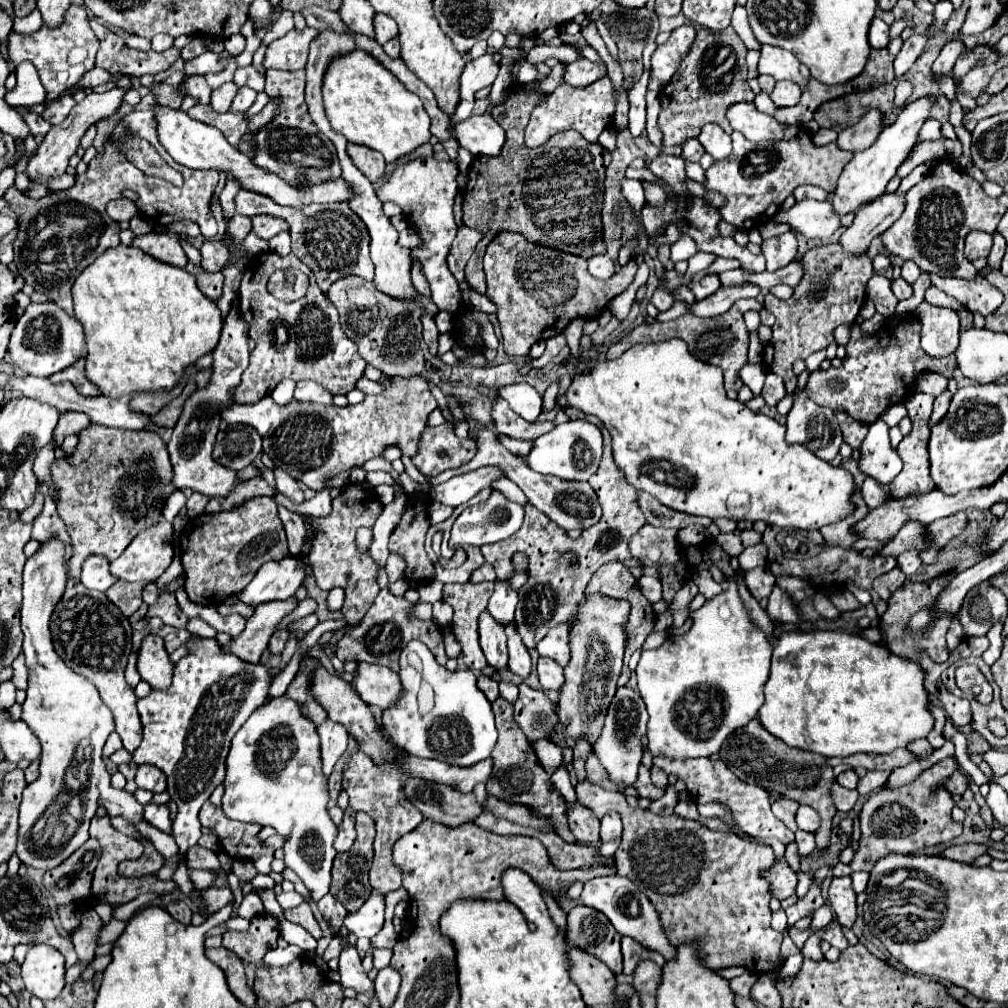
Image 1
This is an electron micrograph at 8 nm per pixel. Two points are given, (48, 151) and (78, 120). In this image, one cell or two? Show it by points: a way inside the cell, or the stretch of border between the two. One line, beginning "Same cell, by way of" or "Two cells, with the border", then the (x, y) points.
Same cell, by way of (64, 136)

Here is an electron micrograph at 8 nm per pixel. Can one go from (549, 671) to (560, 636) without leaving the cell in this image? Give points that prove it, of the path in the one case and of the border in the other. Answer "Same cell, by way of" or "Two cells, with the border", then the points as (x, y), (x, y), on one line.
Two cells, with the border (541, 656), (550, 657), (554, 662), (557, 662), (559, 665), (561, 665), (561, 667), (564, 668)

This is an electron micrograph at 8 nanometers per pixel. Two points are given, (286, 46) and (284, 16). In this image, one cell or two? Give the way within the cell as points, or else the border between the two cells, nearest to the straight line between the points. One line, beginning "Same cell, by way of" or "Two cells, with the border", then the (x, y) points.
Two cells, with the border (268, 46), (273, 41), (287, 35), (294, 28)

